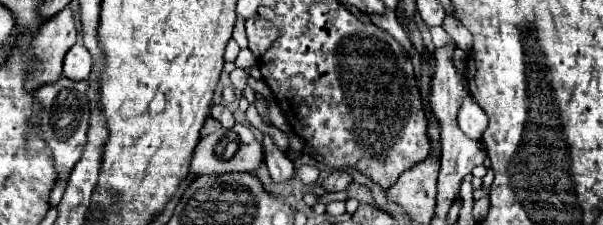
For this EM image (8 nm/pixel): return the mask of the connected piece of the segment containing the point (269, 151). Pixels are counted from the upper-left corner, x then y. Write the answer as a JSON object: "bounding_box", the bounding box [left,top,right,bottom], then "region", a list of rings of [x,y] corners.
{"bounding_box":[263,138,293,182],"region":[[[271,138],[263,140],[265,144],[265,164],[273,182],[287,182],[293,178],[293,162],[273,144]]]}

